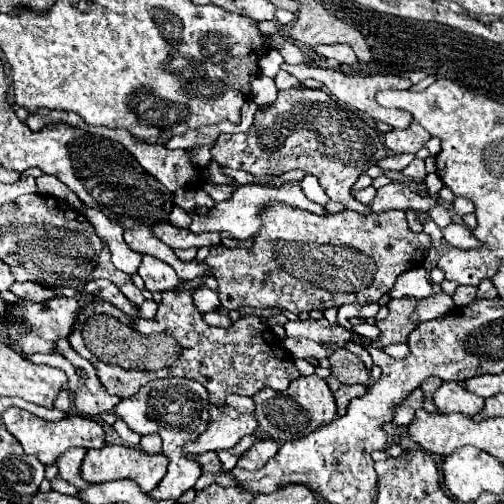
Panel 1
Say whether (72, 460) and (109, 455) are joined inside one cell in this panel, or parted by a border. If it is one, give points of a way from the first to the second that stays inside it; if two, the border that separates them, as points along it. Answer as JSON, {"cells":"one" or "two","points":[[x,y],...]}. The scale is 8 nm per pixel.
{"cells":"two","points":[[88,449],[86,457],[82,462],[82,467],[79,469],[79,477],[82,477],[88,484],[91,485]]}

